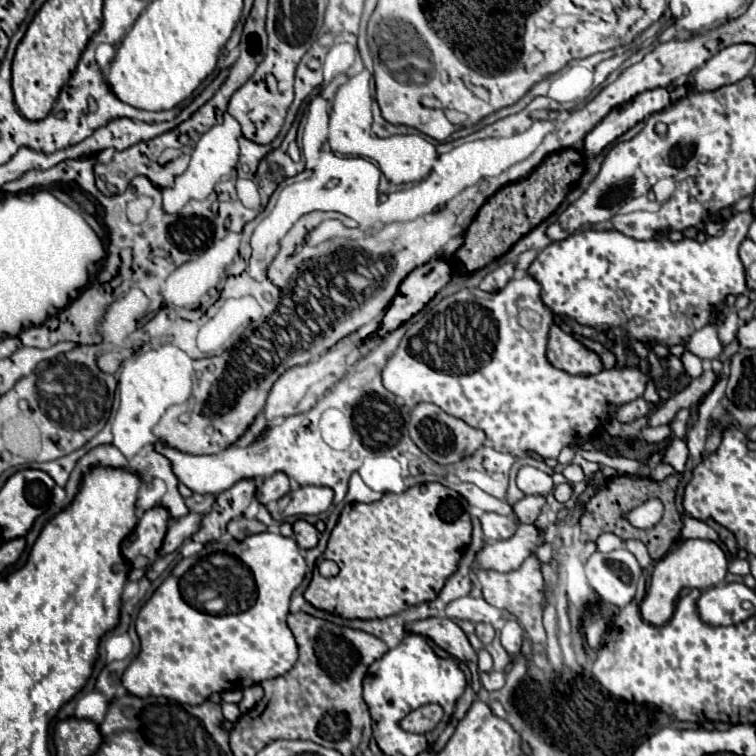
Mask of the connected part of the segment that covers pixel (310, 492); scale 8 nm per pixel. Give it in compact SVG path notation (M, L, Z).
M300 486L294 492L282 496L276 504L270 506L270 514L274 520L282 522L288 516L304 516L304 514L322 514L330 508L334 498L334 490L326 486Z

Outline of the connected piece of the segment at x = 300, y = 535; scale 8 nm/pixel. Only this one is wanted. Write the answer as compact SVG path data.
M296 520L292 528L294 528L294 540L300 548L308 550L308 548L314 548L318 544L318 530L310 522Z

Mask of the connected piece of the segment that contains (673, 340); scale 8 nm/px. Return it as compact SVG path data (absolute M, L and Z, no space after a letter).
M742 212L734 214L726 224L724 232L718 238L706 238L706 242L698 240L634 240L616 230L586 230L568 236L566 240L548 244L538 258L532 262L528 272L540 280L542 284L542 300L554 312L562 316L572 316L576 322L592 326L600 332L606 328L624 326L630 336L650 342L656 340L660 344L672 346L680 344L694 330L708 324L716 318L720 306L728 294L744 294L746 278L744 266L738 258L738 246L748 234L748 226L752 224L752 214Z

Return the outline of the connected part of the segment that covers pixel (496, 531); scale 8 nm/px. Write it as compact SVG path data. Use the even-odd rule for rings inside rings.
M484 512L480 516L480 524L482 524L482 532L486 540L506 540L514 534L514 530L518 528L516 518L510 516L500 516L496 512Z

